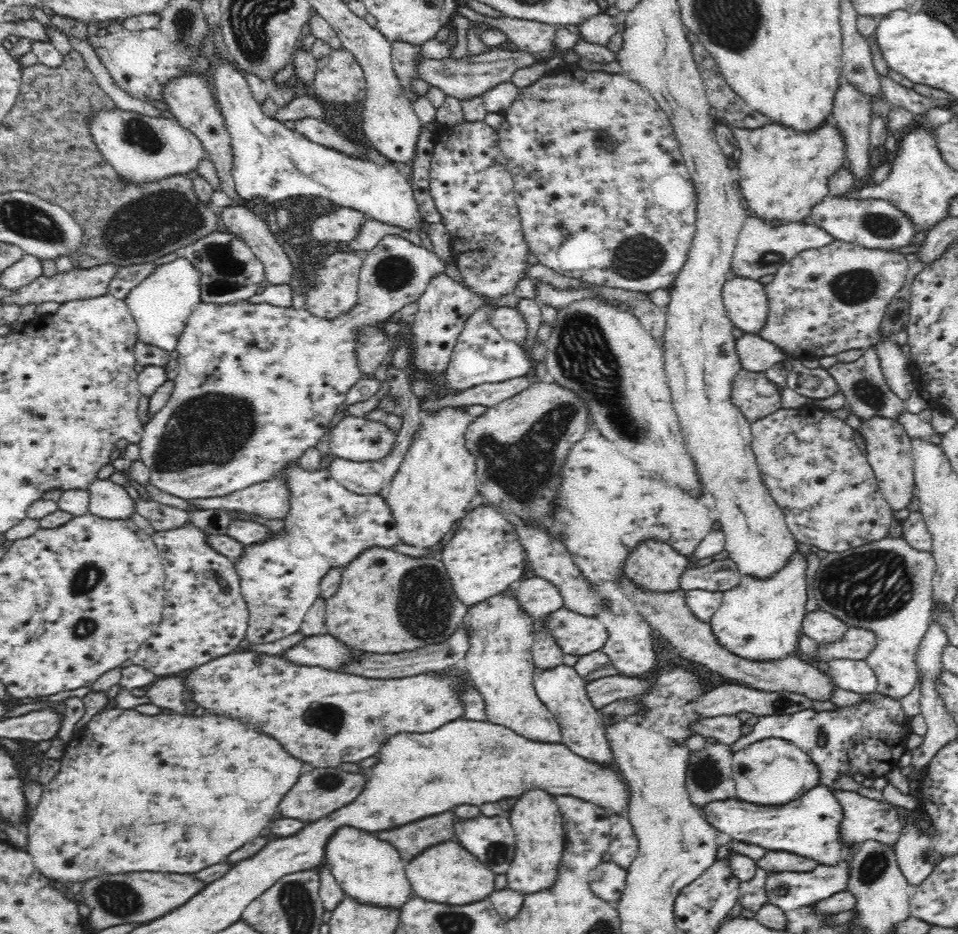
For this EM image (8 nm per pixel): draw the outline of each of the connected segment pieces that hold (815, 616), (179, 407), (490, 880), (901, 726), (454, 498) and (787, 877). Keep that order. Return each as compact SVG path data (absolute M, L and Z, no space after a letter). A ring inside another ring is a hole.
M818 608L810 609L802 621L802 632L820 645L830 645L843 637L848 625L838 617Z
M384 235L379 245L372 247L367 252L361 253L362 265L358 274L357 303L350 306L346 313L340 313L337 317L326 319L318 317L318 314L298 308L274 306L272 304L250 304L249 300L234 301L233 303L218 303L202 301L198 303L187 316L183 331L177 336L176 362L178 362L178 374L172 378L174 392L170 400L164 404L160 412L156 412L146 424L142 432L142 440L136 444L140 448L140 460L150 469L150 484L168 492L176 497L191 501L192 499L228 496L236 490L244 490L252 484L266 482L272 476L280 474L285 468L295 464L309 448L316 447L319 438L324 436L326 428L336 414L336 408L345 402L348 389L364 377L359 369L357 360L357 338L361 328L368 324L377 324L387 321L395 312L404 305L414 302L423 295L426 286L435 283L444 276L446 264L442 258L421 246L397 236Z
M444 841L422 850L413 859L406 861L405 873L407 880L410 881L413 895L428 902L452 906L487 900L492 891L497 888L494 884L495 872L457 842Z
M871 694L868 701L864 703L856 704L854 706L840 707L838 710L832 711L816 711L814 709L806 709L794 711L793 713L774 713L766 715L755 715L756 723L752 725L752 731L748 734L741 734L740 738L729 745L730 750L742 750L746 745L759 741L763 738L781 738L782 740L791 742L806 751L806 754L813 758L813 761L817 763L818 770L821 771L821 778L819 782L822 785L830 786L830 789L836 791L838 789L832 788L833 782L838 779L840 774L847 774L859 780L861 777L876 778L883 776L887 772L887 768L892 768L896 765L898 759L906 753L906 737L912 733L909 727L909 718L906 716L899 701L896 701L890 697L884 695ZM822 732L824 735L824 744L818 745L818 733ZM856 744L868 744L872 748L870 752L870 758L866 762L851 762L852 752L856 748Z
M447 406L422 417L406 456L394 473L391 485L382 495L382 501L392 511L392 530L408 546L436 547L469 510L478 506L478 502L484 503L484 498L476 489L476 459L470 455L464 443L468 426L478 417L466 414L462 407Z
M847 858L834 866L816 865L810 872L778 871L768 873L764 880L764 888L768 903L778 906L782 911L796 910L798 907L815 906L838 891L849 890L849 863Z

